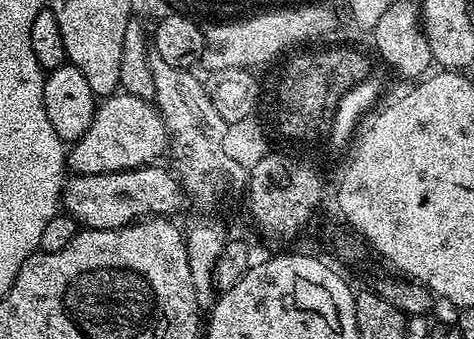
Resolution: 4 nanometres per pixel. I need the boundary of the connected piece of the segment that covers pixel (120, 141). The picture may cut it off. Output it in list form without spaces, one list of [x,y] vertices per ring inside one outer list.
[[[117,91],[110,97],[105,97],[96,106],[96,114],[86,131],[67,150],[66,165],[73,174],[81,173],[121,173],[124,169],[139,169],[141,165],[153,164],[156,157],[165,156],[168,148],[168,132],[164,126],[160,112],[152,101],[135,97],[123,91]]]

